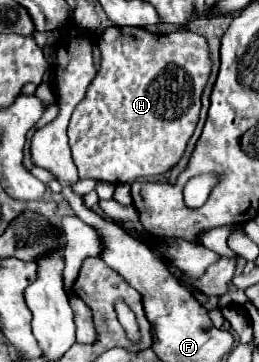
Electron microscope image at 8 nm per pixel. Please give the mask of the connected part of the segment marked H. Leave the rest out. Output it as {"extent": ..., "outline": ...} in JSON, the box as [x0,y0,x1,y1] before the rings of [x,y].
{"extent":[68,26,212,184],"outline":[[[112,26],[100,34],[98,46],[102,52],[100,68],[90,82],[84,100],[76,106],[68,128],[78,176],[110,184],[126,184],[138,176],[154,176],[170,170],[184,154],[198,122],[200,96],[212,70],[208,40],[194,32],[160,36],[146,28]]]}

